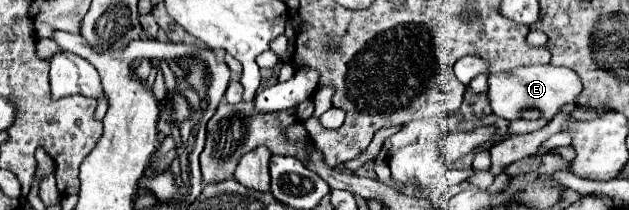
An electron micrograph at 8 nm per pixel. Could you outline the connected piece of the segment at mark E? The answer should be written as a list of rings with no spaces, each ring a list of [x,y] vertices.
[[[546,64],[546,66],[516,68],[512,74],[508,72],[490,74],[486,98],[492,112],[504,120],[518,120],[526,110],[536,110],[542,114],[546,122],[550,122],[558,112],[562,112],[566,104],[576,104],[580,94],[582,94],[582,82],[574,70]]]

